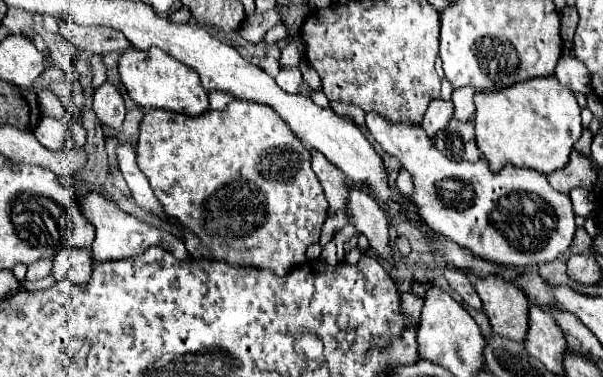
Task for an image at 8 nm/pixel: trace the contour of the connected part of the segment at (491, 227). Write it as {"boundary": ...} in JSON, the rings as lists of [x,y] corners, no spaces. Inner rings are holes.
{"boundary":[[[367,113],[367,129],[413,175],[413,201],[425,225],[467,247],[477,257],[513,267],[533,267],[555,261],[575,237],[575,211],[569,195],[551,189],[547,177],[533,169],[503,167],[493,175],[485,159],[477,163],[451,161],[439,153],[419,125],[397,125]]]}

